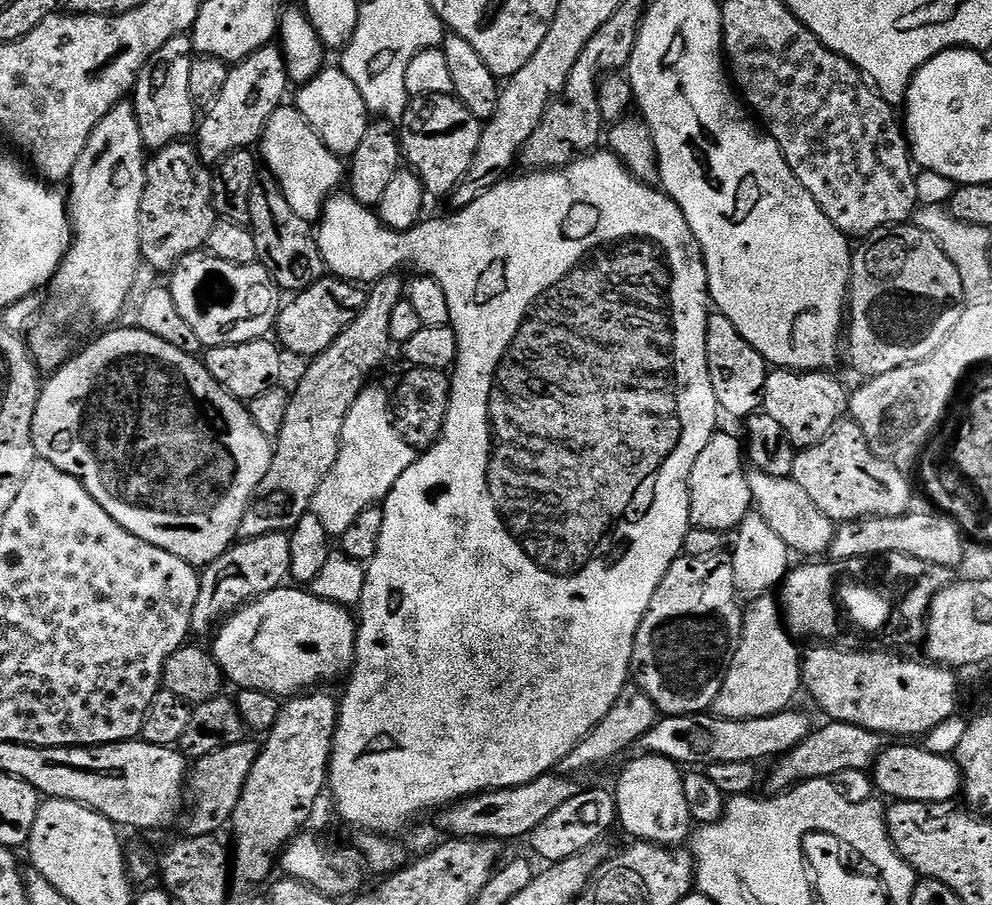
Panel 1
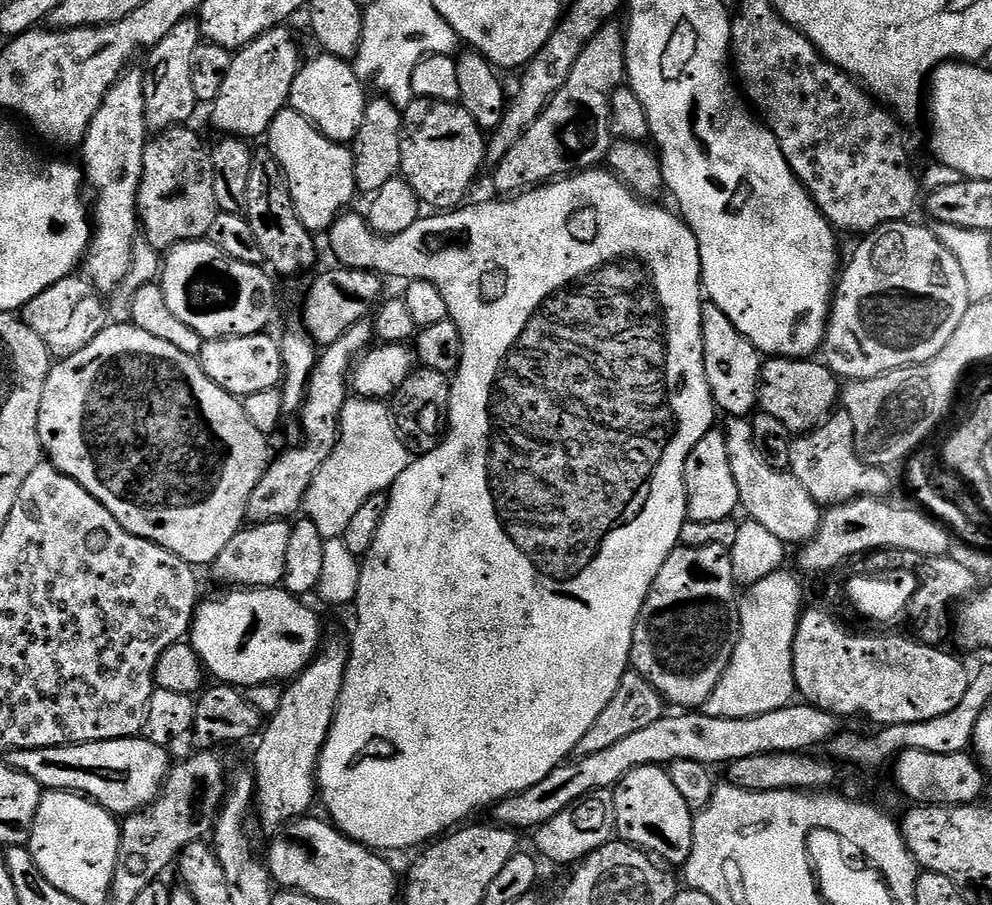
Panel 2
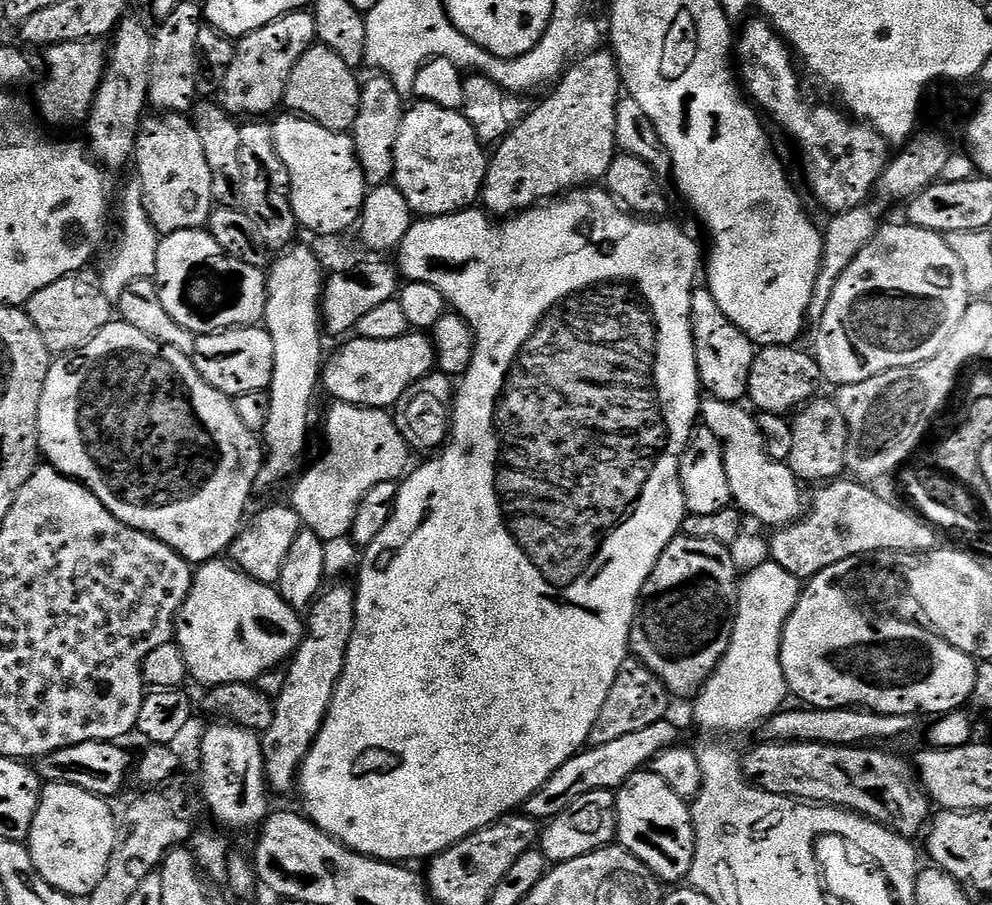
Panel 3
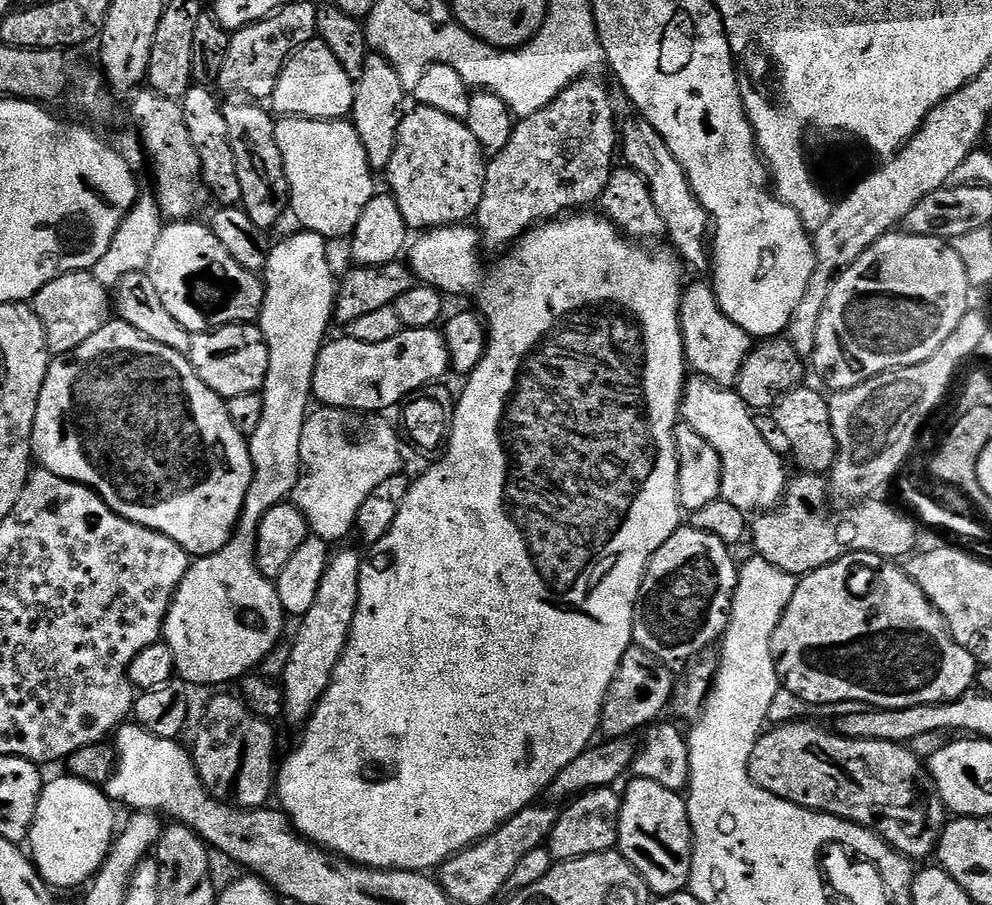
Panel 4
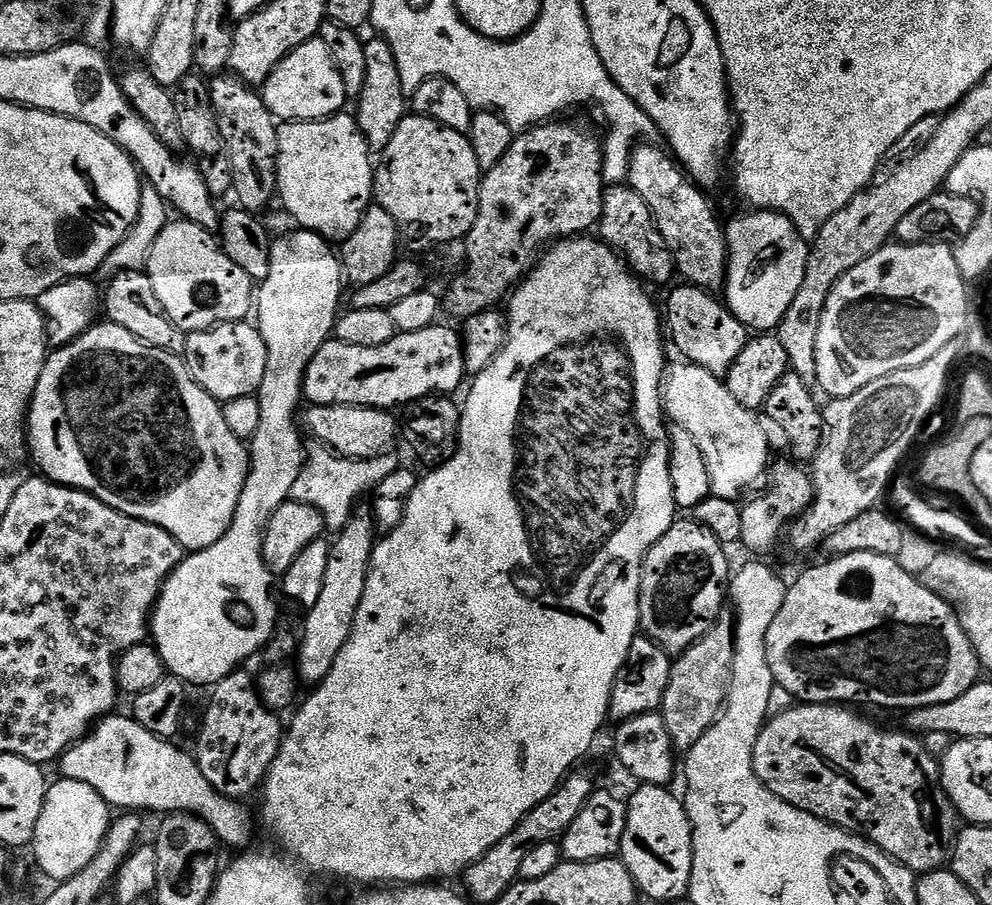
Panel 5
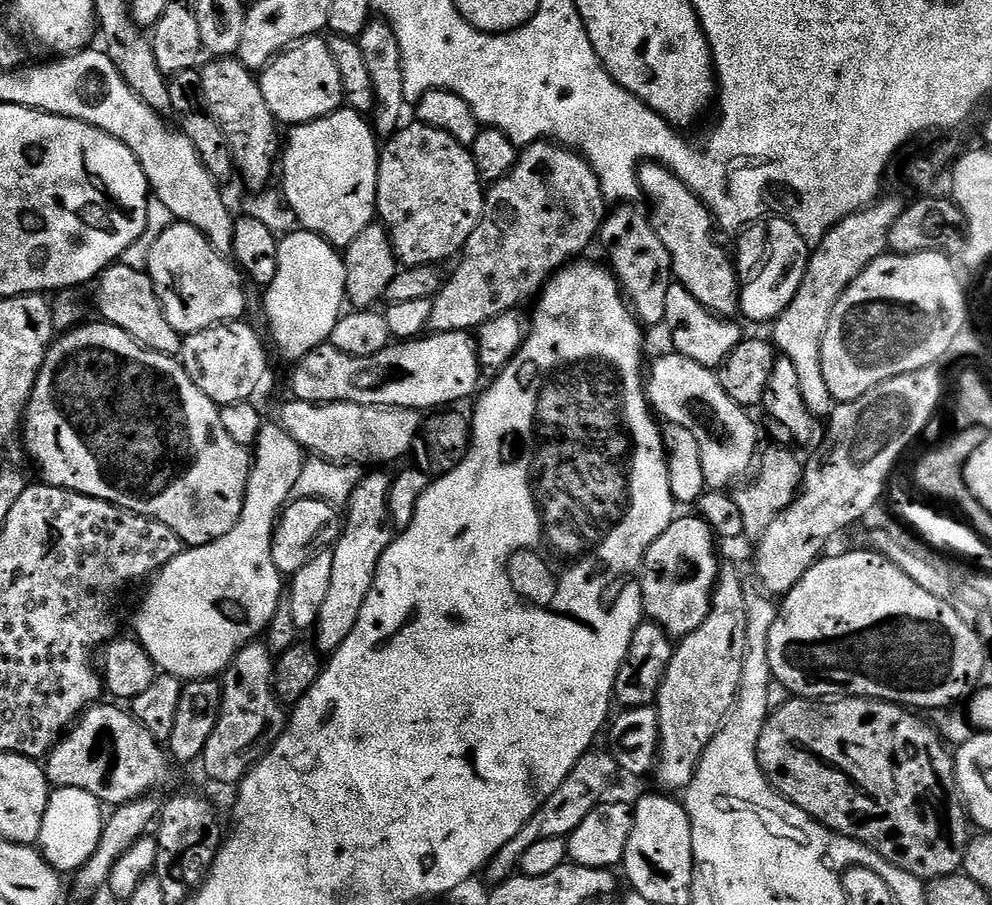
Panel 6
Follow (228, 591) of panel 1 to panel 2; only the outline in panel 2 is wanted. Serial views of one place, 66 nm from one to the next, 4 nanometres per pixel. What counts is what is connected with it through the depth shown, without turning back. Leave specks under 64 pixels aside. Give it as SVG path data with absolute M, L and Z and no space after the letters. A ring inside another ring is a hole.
M275 520L266 524L241 527L240 531L226 542L226 550L210 565L212 576L220 584L233 589L275 588L283 585L286 574L286 558L290 554L293 525L288 520Z

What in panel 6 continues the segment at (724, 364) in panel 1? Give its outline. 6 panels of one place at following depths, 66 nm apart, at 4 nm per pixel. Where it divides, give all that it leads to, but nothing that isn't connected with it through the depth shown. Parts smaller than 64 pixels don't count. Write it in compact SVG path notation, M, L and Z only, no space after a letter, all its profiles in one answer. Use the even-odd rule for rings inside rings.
M672 283L666 294L666 314L664 315L663 327L668 328L668 336L672 339L671 347L679 356L690 358L698 362L698 366L716 370L721 364L730 358L730 354L740 345L742 333L736 325L737 321L732 318L716 316L690 290L686 290L678 283Z

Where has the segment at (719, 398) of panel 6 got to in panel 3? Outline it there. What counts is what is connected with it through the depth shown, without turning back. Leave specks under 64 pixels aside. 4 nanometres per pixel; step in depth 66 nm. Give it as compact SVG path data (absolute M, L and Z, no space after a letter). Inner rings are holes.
M705 399L702 404L703 427L709 428L724 446L726 478L730 478L732 504L745 517L753 516L758 523L769 524L769 529L787 528L789 524L795 524L801 519L806 512L805 497L804 500L800 497L801 481L796 479L787 463L771 456L756 416L744 407L743 403L731 404Z

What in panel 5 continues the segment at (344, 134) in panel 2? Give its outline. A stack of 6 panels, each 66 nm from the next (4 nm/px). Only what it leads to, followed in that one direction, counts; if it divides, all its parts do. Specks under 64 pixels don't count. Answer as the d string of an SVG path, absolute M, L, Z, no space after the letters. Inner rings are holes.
M319 38L307 40L295 48L270 74L262 86L262 95L272 115L280 122L301 120L327 120L330 116L343 113L344 103L349 103L346 86L342 84L342 74L326 50L326 42Z

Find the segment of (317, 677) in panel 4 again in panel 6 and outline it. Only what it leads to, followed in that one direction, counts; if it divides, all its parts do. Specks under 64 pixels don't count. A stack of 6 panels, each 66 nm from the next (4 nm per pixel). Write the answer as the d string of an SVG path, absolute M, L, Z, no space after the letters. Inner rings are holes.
M372 470L361 475L354 486L342 516L340 537L331 549L334 567L330 569L330 587L326 599L322 601L322 610L318 610L318 618L314 629L314 647L321 654L331 654L346 642L350 630L354 630L354 622L358 622L358 614L362 614L362 602L366 602L366 594L370 594L370 586L374 582L374 574L378 570L378 562L388 545L394 539L393 529L388 518L388 494L392 485L392 476L384 470Z

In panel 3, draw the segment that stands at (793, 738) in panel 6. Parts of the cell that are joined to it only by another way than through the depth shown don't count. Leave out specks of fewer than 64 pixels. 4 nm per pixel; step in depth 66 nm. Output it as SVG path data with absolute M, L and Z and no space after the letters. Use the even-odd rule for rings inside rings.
M760 742L757 748L752 748L742 756L742 771L745 780L755 788L764 792L791 796L797 802L807 802L817 806L847 808L856 812L875 824L883 824L900 836L916 838L925 831L930 820L928 808L930 801L923 784L920 783L913 765L908 764L900 756L892 752L879 752L876 746L834 746L833 744L815 744L814 742L798 742L797 744L782 744L779 742Z

